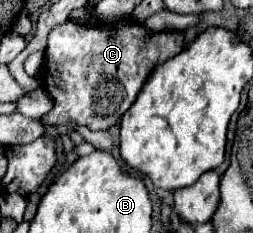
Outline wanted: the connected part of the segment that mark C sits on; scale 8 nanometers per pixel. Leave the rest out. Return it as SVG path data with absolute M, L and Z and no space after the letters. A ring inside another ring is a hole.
M91 18L87 24L67 20L55 26L49 34L43 64L43 88L51 96L53 108L41 118L41 122L49 126L67 126L69 122L75 122L77 126L87 126L89 130L109 130L131 108L153 66L173 58L183 48L183 32L151 32L145 24L133 18L121 18L109 24L103 24L97 18Z

